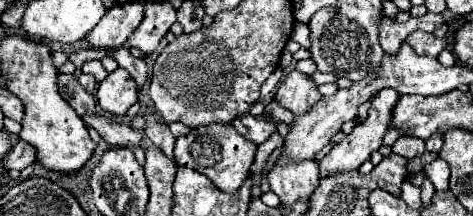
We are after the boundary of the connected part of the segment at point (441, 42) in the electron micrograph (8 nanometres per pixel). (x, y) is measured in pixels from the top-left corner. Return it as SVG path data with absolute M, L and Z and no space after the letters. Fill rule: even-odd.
M415 31L407 37L407 43L419 53L419 55L431 55L431 57L437 57L445 47L447 47L447 41L445 39L439 39L435 37L433 33L425 33L425 31Z

